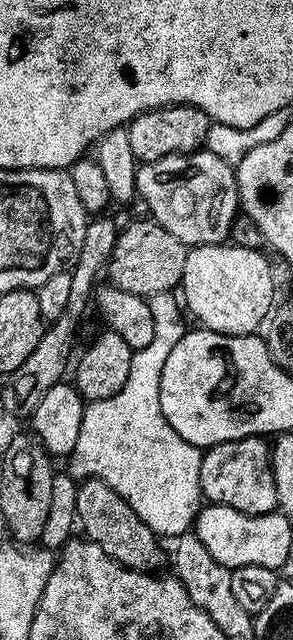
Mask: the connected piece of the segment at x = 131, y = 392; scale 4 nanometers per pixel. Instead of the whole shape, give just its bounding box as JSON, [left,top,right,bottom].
[68,293,203,540]

